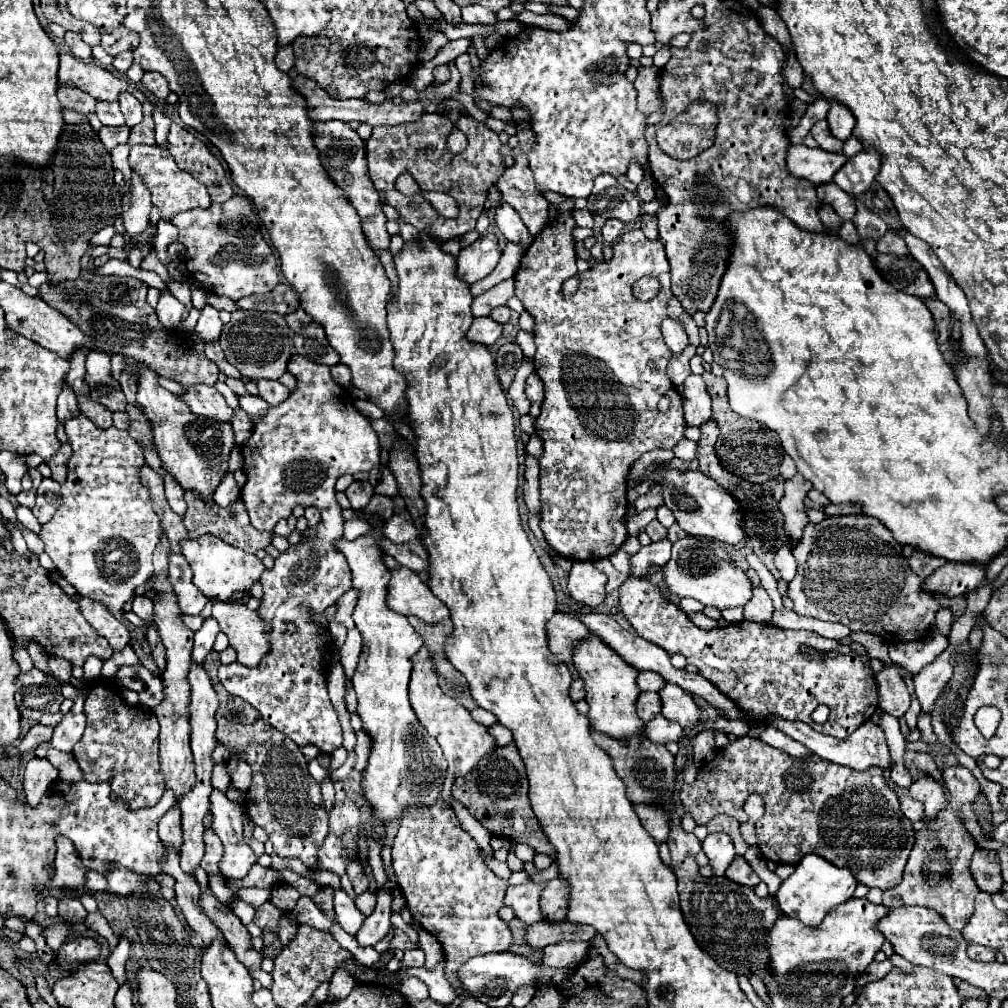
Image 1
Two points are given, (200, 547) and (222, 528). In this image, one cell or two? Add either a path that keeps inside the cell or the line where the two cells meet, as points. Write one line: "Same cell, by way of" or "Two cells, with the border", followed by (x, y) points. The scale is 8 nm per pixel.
Two cells, with the border (188, 539), (195, 539), (202, 535), (213, 535), (225, 542), (232, 543), (235, 548), (240, 548), (247, 554), (255, 554)

